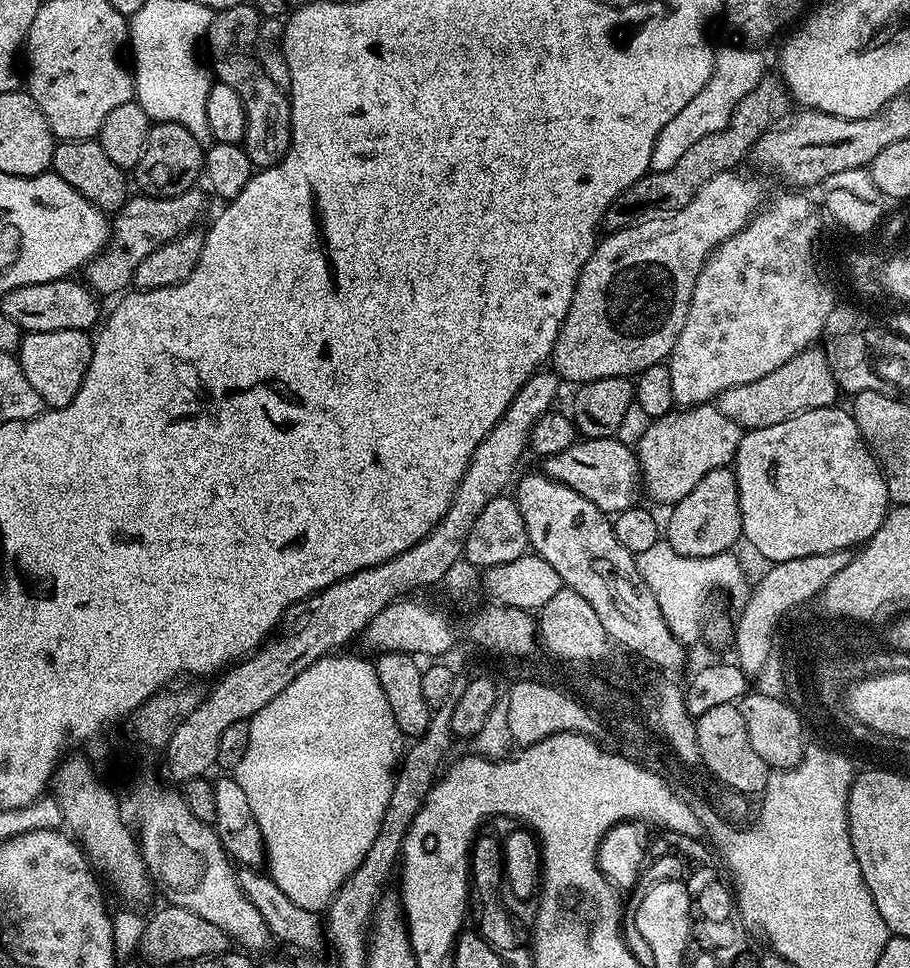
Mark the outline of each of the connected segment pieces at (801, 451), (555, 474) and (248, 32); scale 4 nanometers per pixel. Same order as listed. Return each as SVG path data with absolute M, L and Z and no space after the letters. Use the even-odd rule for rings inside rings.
M847 407L811 408L765 428L745 431L734 471L740 495L742 533L772 564L807 555L855 549L871 540L890 511L884 473Z
M587 438L577 439L560 449L559 452L549 452L543 457L543 475L551 480L570 486L582 498L594 502L605 514L624 512L637 503L636 495L642 492L642 477L640 461L631 447L620 441L620 438Z
M251 3L219 9L213 15L206 33L208 52L212 55L211 71L215 79L238 90L246 110L246 134L242 141L244 153L250 158L253 169L268 168L278 163L288 152L292 141L292 106L285 89L270 82L270 74L262 70L256 57L256 39L260 37L262 17Z

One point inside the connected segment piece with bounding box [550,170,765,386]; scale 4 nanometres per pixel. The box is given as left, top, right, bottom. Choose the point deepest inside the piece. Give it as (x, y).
(632, 298)

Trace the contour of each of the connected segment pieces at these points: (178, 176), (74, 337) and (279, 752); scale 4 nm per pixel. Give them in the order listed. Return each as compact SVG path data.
M178 122L153 123L146 134L142 154L134 169L134 184L146 196L177 196L197 187L204 171L204 154L206 148Z
M85 330L25 333L18 359L30 386L38 391L49 409L61 408L74 402L74 394L78 394L90 366L93 343L93 337Z
M329 654L316 660L274 702L266 702L258 714L254 714L248 721L250 726L250 746L246 754L242 754L242 762L234 770L234 778L238 786L246 793L250 801L250 810L254 810L254 822L258 822L258 830L262 830L264 839L264 854L266 857L266 871L272 880L297 906L302 910L323 913L332 898L342 885L344 880L355 872L357 866L366 858L366 850L374 846L374 838L378 838L378 830L382 826L382 818L388 809L390 794L394 790L396 781L396 770L402 759L402 753L406 748L406 740L402 735L398 722L394 722L394 714L390 714L390 702L386 702L386 694L382 694L382 686L378 682L376 665L371 659L363 660L360 656L340 656L344 654Z

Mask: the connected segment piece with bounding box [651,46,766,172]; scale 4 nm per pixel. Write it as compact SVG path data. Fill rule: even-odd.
M752 46L740 47L744 48L724 48L716 52L716 65L710 82L706 82L706 86L694 94L694 102L689 102L684 109L678 110L678 114L674 114L674 118L662 126L662 134L658 134L654 146L651 171L670 170L670 166L674 166L674 162L678 162L678 158L682 158L682 154L694 146L694 142L702 142L706 134L714 134L731 124L734 110L742 98L746 98L746 94L750 94L750 90L754 90L754 86L758 86L766 74L763 54L755 52L752 49L755 47Z

